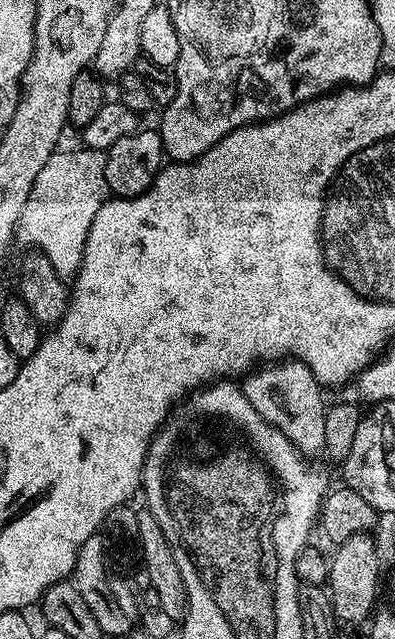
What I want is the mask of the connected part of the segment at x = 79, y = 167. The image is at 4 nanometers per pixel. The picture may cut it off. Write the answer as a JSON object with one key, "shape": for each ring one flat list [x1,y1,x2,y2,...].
{"shape":[[78,148,68,153,54,152,38,172,17,230,18,244,32,245,32,250,48,257,63,279,78,273,93,215,97,215,109,199,105,179,106,152]]}

